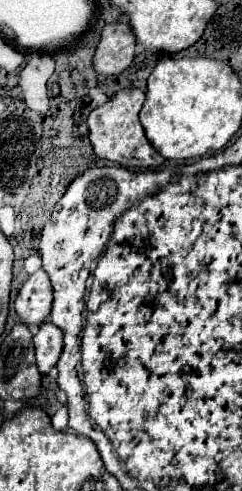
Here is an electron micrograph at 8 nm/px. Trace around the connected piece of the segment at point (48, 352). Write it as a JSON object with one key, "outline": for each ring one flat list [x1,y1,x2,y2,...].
{"outline":[[51,322,39,326,39,332,33,336,37,368,41,374,49,374,51,368,57,364,63,348,63,334]]}

